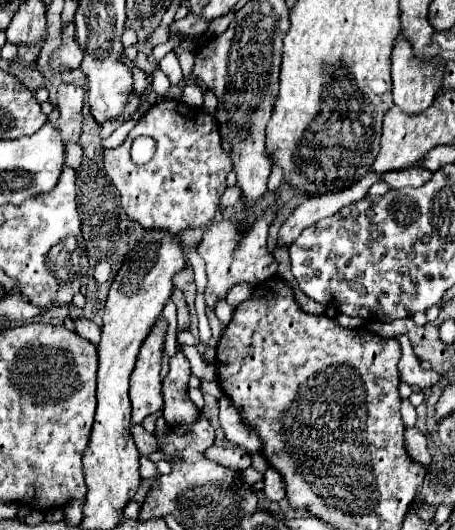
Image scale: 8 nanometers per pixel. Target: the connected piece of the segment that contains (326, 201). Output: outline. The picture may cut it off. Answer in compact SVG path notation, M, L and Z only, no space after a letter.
M367 175L361 181L357 181L355 185L351 185L349 189L343 189L339 193L327 193L327 195L319 195L319 197L311 197L307 201L303 201L291 215L289 219L283 223L279 237L277 237L277 247L289 247L303 229L315 225L317 221L331 217L333 213L337 213L341 207L359 201L367 195L369 187L373 183L377 183L379 177L375 175Z

